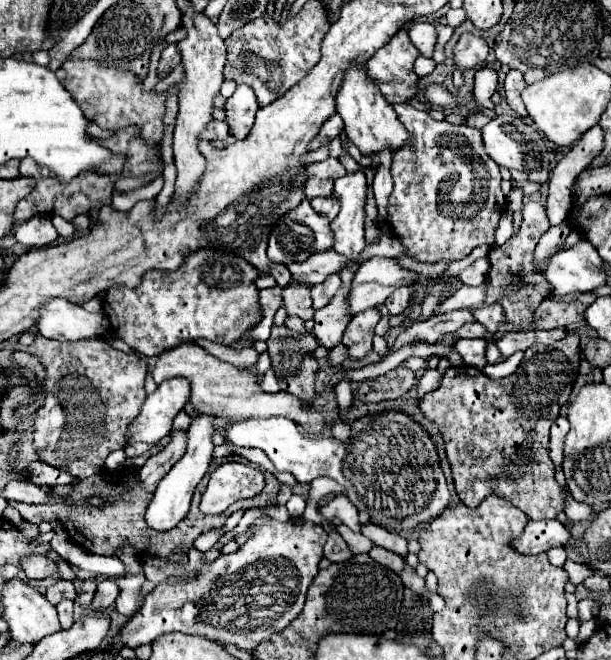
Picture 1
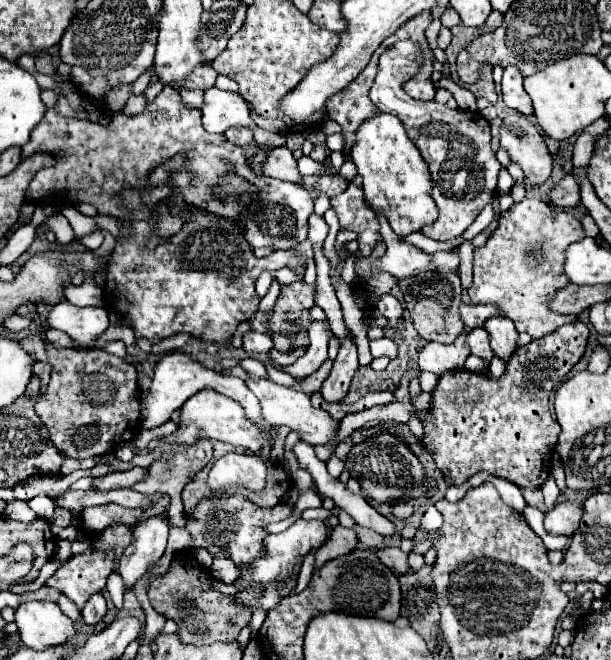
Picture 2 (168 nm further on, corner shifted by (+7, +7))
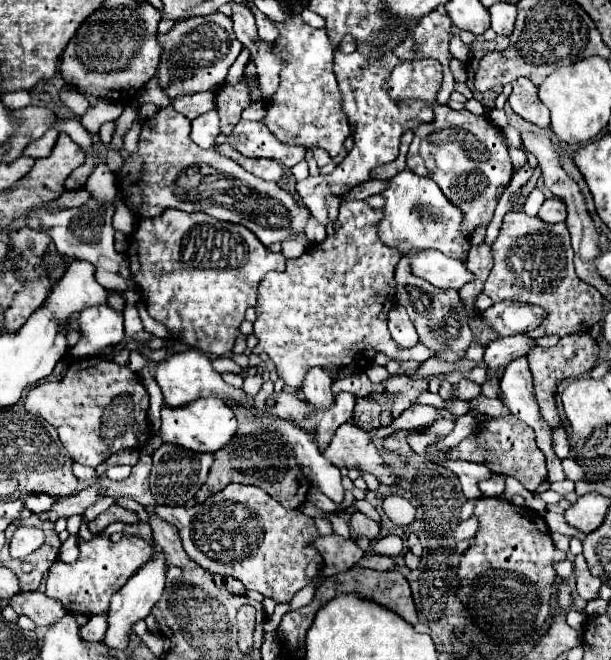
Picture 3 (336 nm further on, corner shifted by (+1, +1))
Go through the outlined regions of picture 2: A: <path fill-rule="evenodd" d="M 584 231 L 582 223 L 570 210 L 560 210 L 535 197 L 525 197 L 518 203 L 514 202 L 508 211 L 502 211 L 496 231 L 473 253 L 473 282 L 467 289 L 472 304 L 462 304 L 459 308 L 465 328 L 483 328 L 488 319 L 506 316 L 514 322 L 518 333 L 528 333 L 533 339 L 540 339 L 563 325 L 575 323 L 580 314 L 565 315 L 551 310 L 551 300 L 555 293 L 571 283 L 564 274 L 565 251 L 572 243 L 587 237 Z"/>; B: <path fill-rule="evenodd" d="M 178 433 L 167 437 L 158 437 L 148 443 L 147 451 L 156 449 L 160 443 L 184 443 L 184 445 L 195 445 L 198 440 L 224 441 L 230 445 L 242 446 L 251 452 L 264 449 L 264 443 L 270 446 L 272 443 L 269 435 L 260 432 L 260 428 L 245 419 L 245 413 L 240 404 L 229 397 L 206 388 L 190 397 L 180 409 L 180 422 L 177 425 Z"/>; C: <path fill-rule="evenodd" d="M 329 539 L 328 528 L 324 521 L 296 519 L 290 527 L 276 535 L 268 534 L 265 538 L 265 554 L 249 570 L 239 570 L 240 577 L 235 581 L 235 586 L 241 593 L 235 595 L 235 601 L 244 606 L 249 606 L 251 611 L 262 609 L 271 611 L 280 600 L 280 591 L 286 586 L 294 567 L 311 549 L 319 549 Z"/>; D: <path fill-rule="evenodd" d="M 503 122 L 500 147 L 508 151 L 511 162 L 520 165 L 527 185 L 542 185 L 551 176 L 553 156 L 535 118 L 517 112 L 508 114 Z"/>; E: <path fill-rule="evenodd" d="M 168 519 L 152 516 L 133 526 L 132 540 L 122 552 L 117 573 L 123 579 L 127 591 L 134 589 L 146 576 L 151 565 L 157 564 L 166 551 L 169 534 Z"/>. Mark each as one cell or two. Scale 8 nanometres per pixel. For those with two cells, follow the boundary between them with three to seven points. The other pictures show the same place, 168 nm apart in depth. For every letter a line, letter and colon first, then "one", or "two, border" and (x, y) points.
A: two, border (472, 304), (495, 303), (505, 315)
B: one
C: one
D: one
E: one

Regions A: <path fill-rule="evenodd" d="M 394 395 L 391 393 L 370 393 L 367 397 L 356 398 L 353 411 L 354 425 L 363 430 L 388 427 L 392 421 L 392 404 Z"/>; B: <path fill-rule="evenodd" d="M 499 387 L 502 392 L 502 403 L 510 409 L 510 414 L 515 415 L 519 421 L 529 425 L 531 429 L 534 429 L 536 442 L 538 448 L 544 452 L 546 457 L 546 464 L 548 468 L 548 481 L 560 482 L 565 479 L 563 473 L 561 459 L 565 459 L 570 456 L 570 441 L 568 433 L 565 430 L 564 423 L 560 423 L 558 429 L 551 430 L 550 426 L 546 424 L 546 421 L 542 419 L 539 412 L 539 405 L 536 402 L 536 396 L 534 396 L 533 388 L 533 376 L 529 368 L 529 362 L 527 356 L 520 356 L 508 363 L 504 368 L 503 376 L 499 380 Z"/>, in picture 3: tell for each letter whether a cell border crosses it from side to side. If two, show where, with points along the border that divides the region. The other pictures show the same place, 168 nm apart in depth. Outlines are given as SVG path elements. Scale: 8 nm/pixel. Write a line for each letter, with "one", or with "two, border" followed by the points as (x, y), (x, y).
A: two, border (367, 397), (375, 400), (380, 405), (379, 426)
B: two, border (553, 430), (551, 432), (551, 448), (560, 460)

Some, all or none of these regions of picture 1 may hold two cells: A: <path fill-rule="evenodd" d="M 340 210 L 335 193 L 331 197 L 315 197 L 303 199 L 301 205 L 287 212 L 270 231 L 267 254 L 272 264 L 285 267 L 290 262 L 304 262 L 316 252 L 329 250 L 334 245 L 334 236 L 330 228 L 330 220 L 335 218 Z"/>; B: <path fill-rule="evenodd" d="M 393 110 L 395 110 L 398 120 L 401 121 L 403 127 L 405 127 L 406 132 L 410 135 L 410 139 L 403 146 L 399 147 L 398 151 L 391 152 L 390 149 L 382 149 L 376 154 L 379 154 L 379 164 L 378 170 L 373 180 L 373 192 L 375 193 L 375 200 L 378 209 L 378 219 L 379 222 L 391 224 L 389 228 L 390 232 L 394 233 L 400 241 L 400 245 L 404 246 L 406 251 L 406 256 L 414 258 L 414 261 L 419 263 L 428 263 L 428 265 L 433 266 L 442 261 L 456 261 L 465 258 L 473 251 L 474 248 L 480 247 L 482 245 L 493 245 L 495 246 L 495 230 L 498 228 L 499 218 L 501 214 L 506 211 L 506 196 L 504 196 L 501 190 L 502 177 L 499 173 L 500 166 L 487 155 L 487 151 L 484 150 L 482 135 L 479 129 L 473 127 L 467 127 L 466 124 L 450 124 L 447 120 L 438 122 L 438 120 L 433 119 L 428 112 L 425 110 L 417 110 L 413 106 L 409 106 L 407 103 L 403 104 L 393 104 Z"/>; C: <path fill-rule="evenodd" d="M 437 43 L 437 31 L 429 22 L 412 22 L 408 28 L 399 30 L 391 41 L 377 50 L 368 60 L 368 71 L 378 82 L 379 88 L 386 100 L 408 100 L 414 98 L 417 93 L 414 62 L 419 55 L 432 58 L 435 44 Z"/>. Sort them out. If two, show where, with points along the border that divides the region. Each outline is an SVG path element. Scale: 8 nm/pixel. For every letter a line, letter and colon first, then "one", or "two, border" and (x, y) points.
A: two, border (309, 199), (308, 201), (312, 209), (329, 220)
B: two, border (393, 152), (389, 167), (393, 187), (385, 206), (386, 221)
C: two, border (406, 28), (408, 38), (420, 54)

